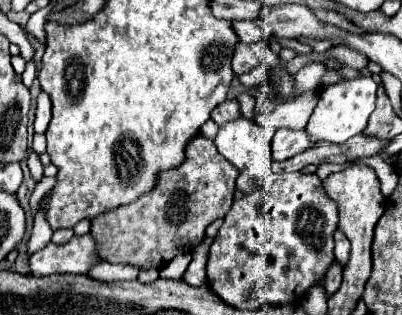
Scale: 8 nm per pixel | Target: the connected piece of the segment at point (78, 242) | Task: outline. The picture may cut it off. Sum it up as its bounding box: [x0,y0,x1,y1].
[30,232,104,276]

